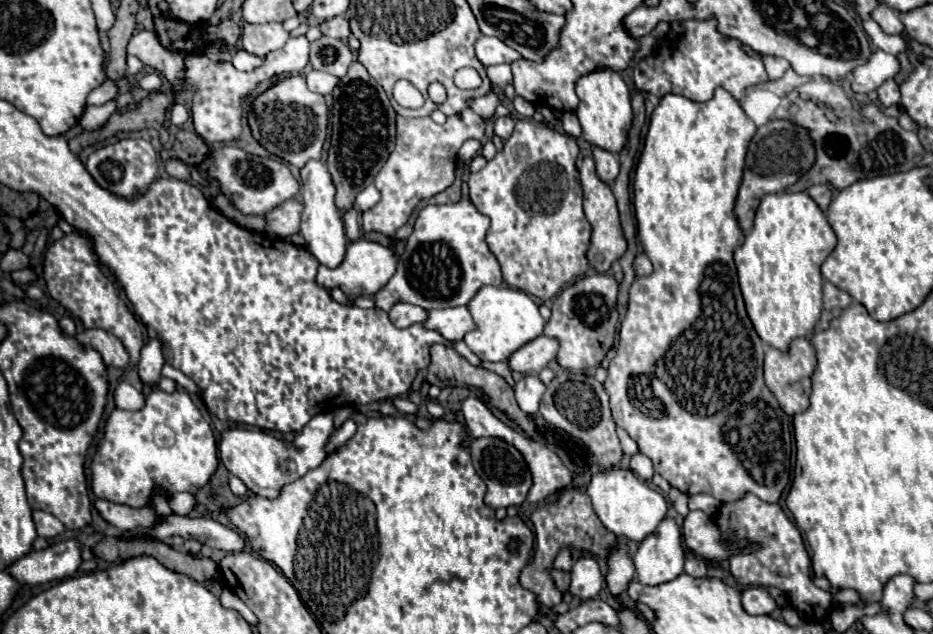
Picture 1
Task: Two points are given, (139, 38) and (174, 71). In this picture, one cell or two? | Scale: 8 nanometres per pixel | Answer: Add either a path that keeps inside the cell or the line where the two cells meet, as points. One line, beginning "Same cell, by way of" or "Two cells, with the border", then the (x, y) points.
Same cell, by way of (170, 62)

